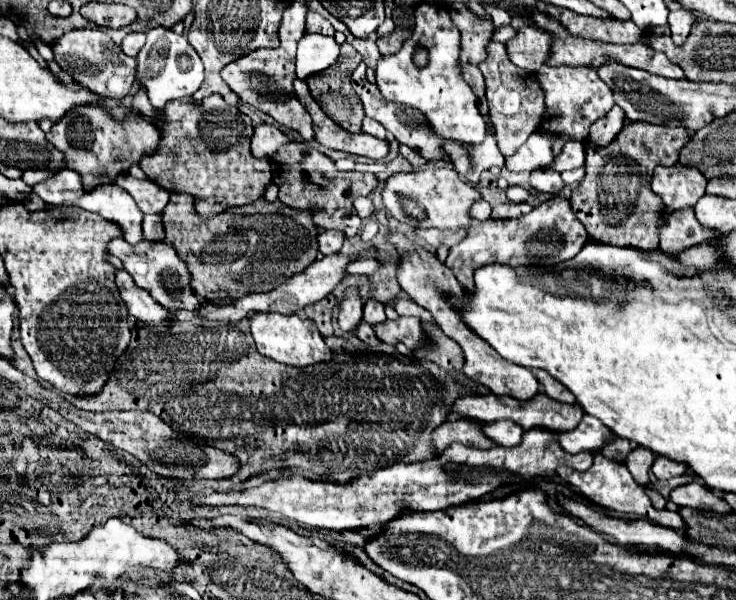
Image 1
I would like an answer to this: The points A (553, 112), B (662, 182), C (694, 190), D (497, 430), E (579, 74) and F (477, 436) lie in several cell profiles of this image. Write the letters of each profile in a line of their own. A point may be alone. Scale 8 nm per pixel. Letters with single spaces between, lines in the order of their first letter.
A E
B C
D
F

